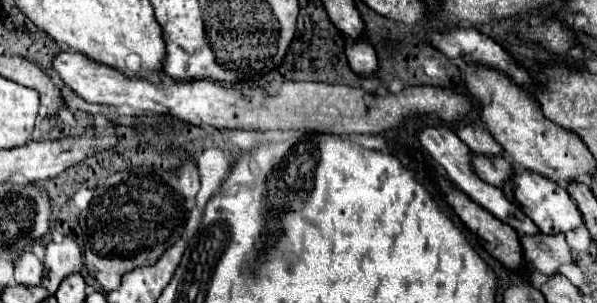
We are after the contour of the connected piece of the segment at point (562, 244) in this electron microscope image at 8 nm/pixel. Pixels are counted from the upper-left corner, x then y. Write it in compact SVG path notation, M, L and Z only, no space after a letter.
M563 234L521 236L519 242L521 242L523 258L527 260L527 264L545 276L557 274L557 268L561 264L573 262L571 250Z

